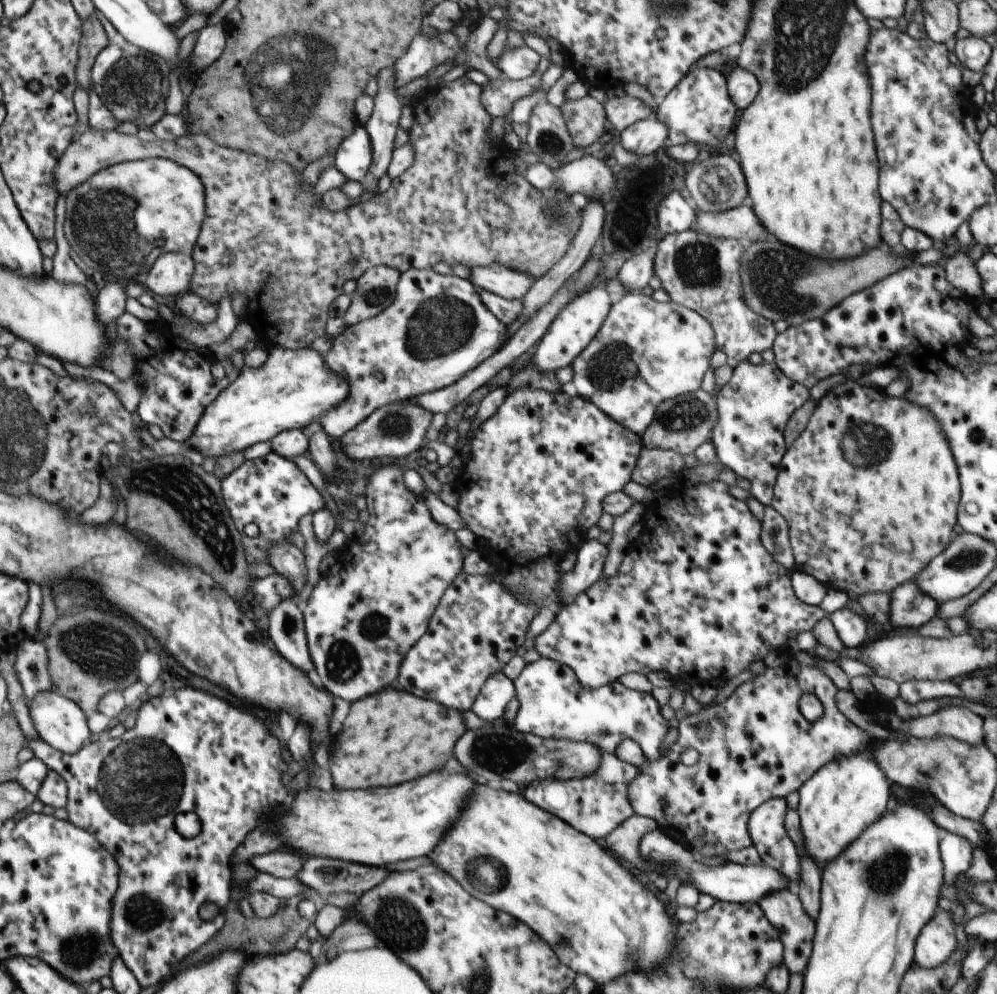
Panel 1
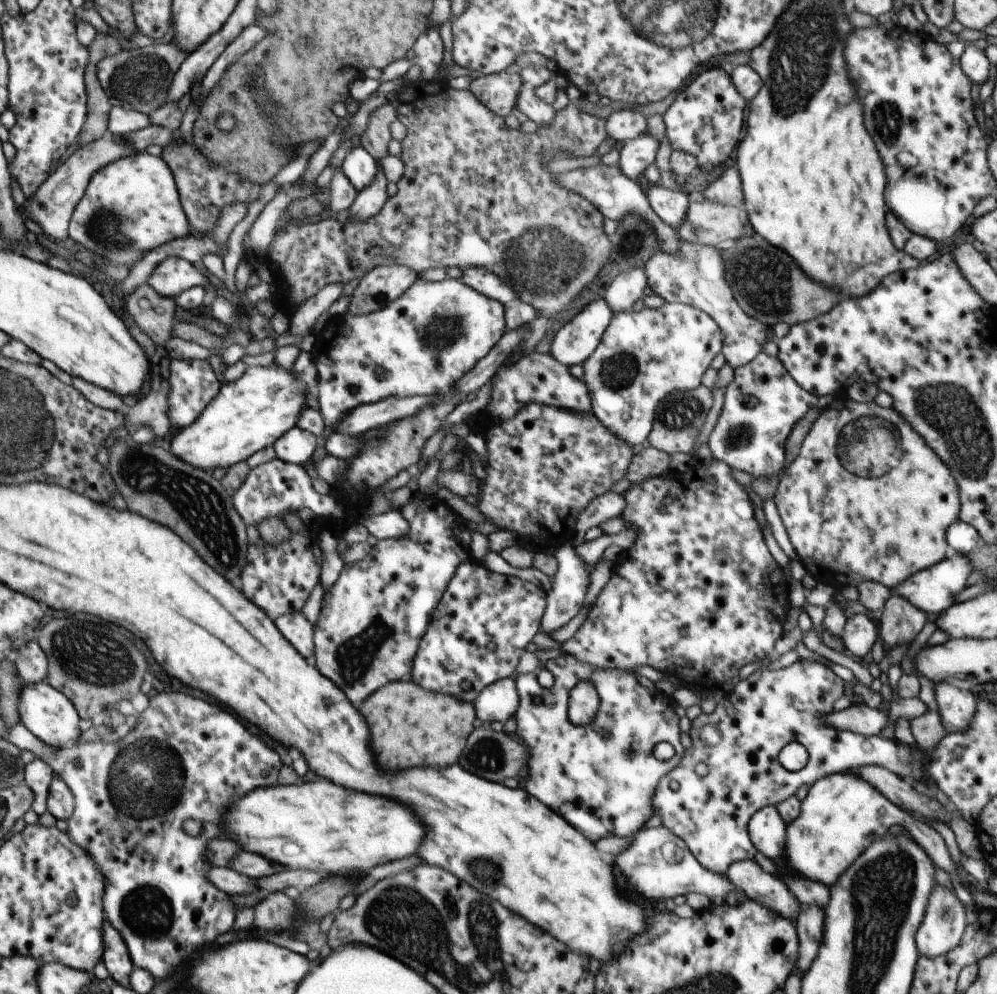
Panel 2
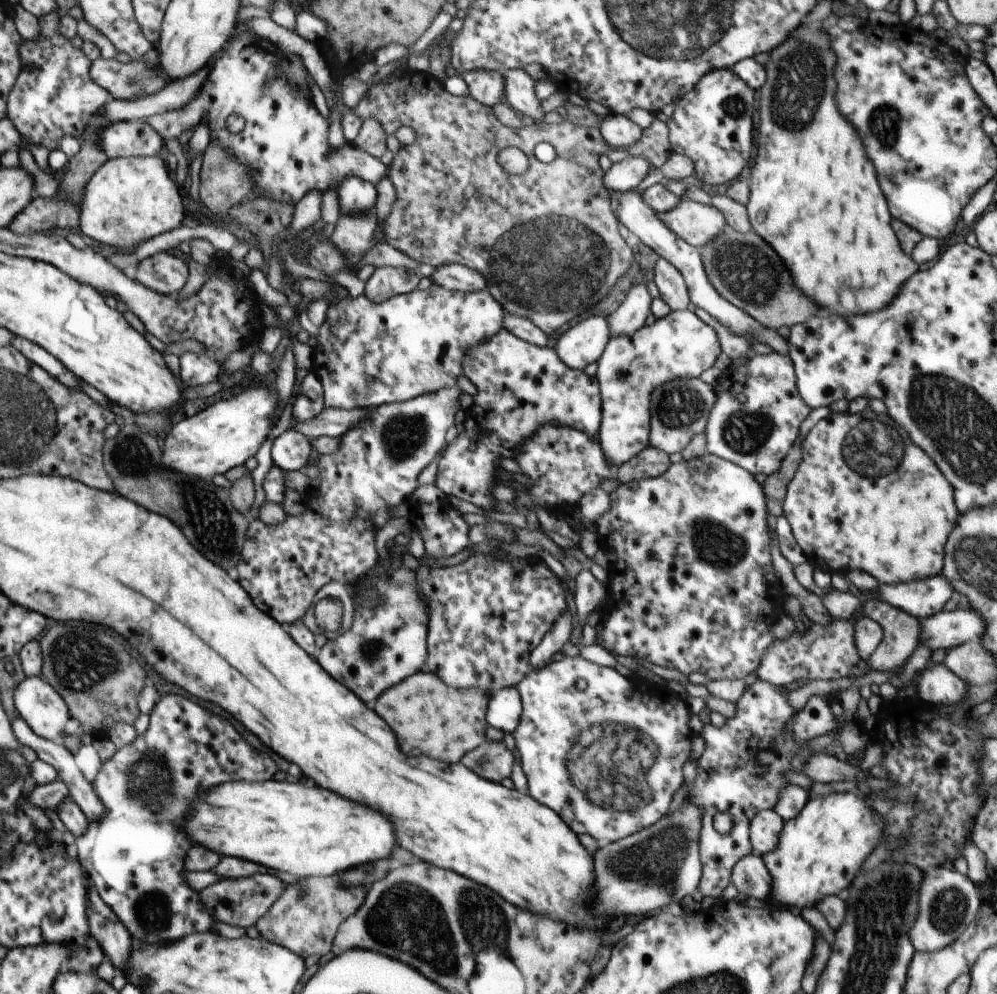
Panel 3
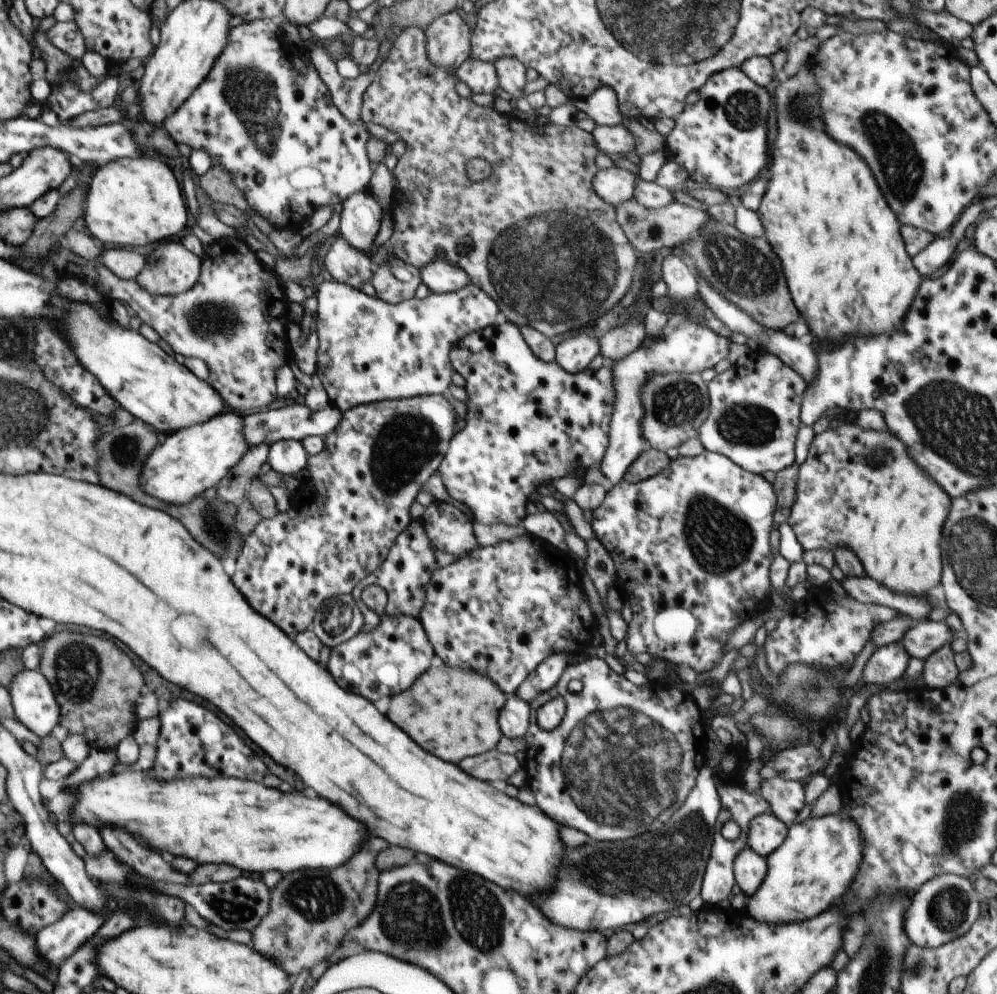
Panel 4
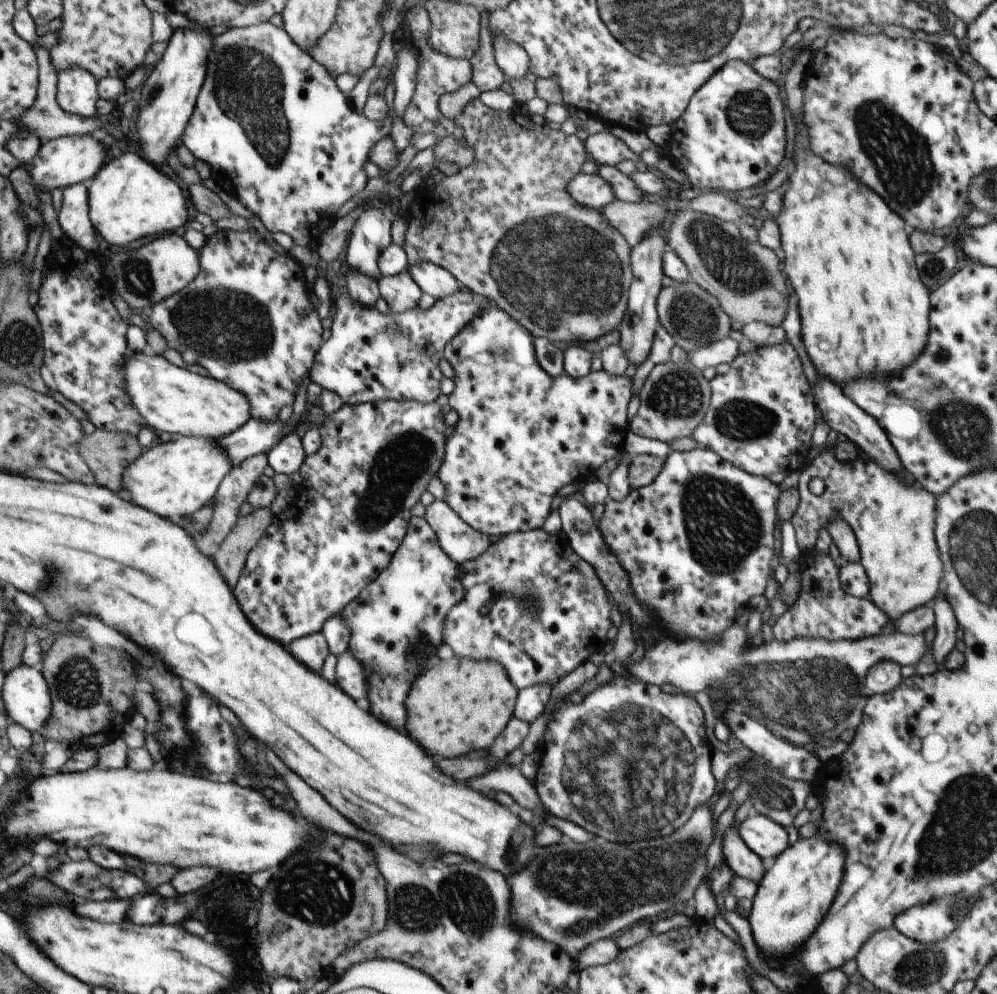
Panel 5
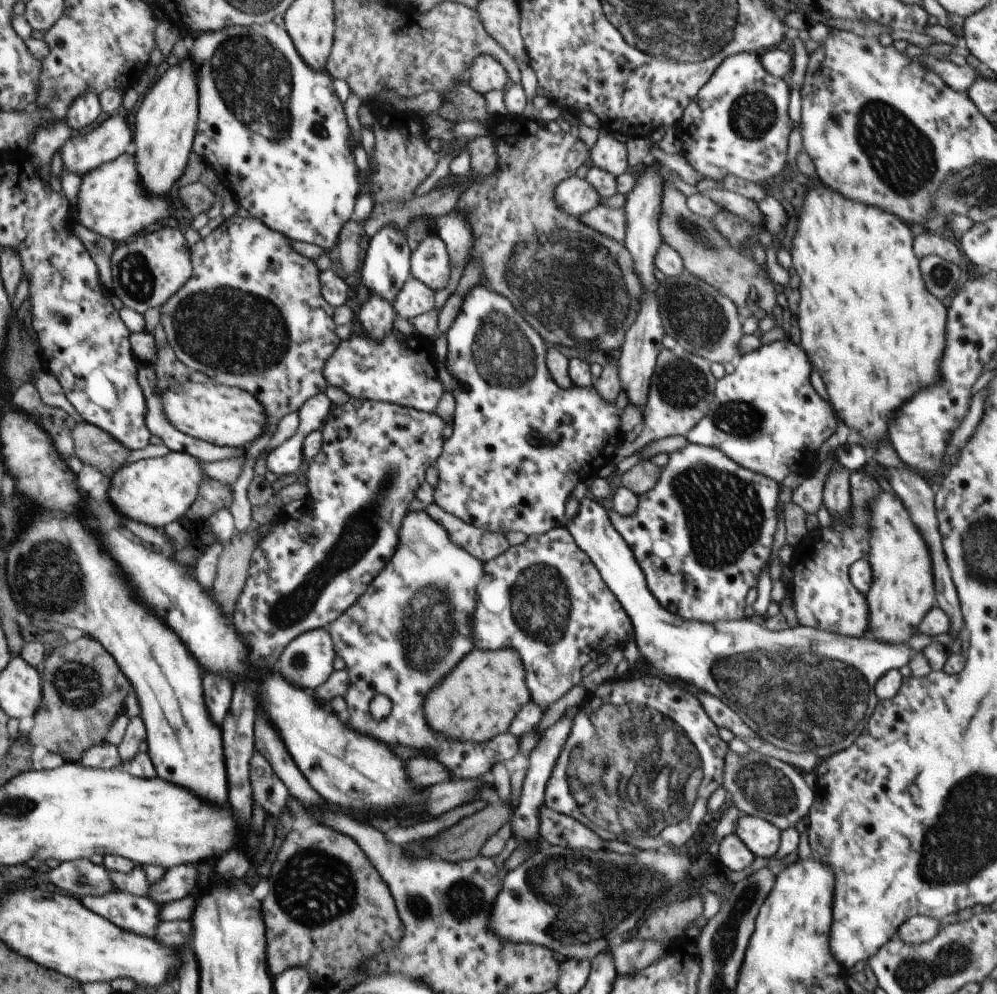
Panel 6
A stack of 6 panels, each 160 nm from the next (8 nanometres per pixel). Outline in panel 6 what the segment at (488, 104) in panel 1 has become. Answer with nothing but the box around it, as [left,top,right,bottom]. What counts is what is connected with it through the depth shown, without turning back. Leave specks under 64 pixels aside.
[465,54,508,95]

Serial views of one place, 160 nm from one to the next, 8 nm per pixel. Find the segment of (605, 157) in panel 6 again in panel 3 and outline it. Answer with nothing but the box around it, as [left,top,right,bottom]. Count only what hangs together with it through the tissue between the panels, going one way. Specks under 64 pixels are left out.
[599,113,643,149]

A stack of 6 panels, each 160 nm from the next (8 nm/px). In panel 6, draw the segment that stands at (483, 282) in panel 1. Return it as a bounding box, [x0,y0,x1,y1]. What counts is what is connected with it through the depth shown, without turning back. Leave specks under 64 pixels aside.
[411,231,450,292]

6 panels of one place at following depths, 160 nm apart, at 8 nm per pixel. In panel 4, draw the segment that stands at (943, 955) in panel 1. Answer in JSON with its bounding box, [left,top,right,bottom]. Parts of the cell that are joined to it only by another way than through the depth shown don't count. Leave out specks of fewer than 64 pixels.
[903,875,980,947]

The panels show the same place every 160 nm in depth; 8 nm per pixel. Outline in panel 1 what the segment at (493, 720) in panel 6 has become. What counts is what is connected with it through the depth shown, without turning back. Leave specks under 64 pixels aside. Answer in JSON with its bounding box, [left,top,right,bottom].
[330,690,466,788]

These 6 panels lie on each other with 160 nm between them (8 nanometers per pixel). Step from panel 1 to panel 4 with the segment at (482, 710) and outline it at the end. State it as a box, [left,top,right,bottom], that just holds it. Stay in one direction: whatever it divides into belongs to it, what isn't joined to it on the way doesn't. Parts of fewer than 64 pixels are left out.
[498,695,530,738]

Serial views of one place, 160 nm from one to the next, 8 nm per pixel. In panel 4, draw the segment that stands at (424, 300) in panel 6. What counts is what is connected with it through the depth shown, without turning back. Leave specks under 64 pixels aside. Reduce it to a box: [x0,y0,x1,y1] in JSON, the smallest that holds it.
[370,254,421,305]

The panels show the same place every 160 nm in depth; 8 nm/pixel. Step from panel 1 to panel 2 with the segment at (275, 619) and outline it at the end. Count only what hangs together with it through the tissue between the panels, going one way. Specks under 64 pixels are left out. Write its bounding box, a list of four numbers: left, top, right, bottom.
[274,612,314,658]

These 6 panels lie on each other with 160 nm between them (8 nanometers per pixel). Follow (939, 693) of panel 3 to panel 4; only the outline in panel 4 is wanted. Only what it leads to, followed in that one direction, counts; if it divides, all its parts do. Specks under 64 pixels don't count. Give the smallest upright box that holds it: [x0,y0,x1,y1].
[923,643,959,689]

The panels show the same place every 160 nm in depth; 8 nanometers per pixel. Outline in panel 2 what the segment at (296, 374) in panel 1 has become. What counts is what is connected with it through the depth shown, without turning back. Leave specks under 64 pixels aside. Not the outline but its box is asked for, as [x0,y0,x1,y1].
[170,351,318,472]

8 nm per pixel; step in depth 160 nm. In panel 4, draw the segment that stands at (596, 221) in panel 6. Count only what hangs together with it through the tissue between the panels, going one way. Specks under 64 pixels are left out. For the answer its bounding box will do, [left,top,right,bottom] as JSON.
[615,198,711,254]

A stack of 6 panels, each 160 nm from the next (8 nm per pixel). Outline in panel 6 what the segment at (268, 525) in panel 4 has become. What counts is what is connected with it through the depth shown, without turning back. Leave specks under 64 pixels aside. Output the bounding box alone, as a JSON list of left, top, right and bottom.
[233,397,445,670]

